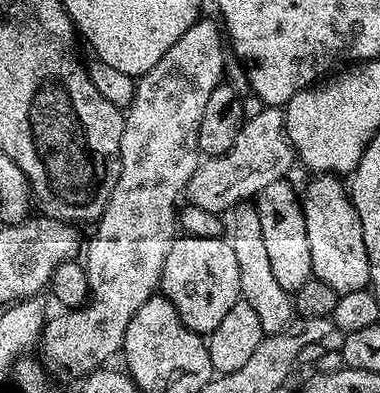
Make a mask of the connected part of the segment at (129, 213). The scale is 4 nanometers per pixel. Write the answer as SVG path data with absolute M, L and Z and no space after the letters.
M206 17L198 18L188 33L184 33L184 37L180 37L180 41L176 41L176 45L172 45L172 49L168 49L168 53L164 53L164 57L160 57L160 61L148 69L148 73L137 76L134 99L124 111L126 128L120 137L120 177L112 189L112 197L108 197L108 205L96 220L90 244L84 247L90 297L81 307L62 313L66 315L47 318L40 336L40 355L47 368L55 367L58 371L67 371L77 377L85 377L101 368L105 359L121 352L128 321L136 317L136 309L140 309L140 305L144 305L144 301L148 301L159 290L164 257L168 257L168 249L176 238L178 198L183 198L189 179L196 173L200 162L200 117L204 117L212 89L224 82L225 75L222 74L226 71L228 51L224 46L223 28L215 23Z

